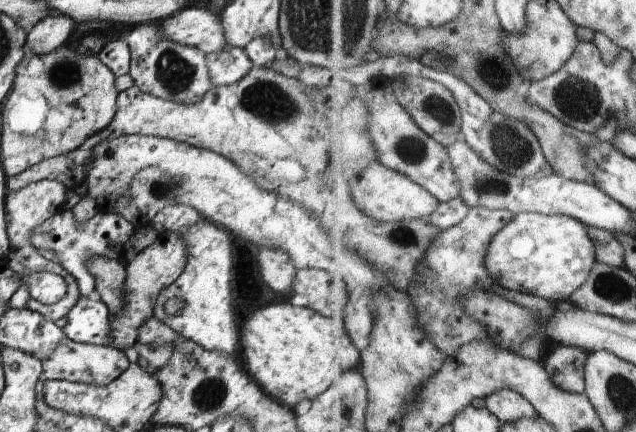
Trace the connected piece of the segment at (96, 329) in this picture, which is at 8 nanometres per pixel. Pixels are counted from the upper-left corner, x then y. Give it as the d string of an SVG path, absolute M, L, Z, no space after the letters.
M80 296L67 313L67 323L62 329L66 337L78 343L110 346L110 315L108 306L101 299L95 300L94 298Z

